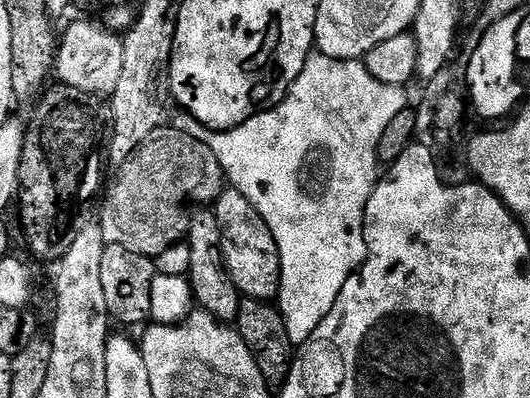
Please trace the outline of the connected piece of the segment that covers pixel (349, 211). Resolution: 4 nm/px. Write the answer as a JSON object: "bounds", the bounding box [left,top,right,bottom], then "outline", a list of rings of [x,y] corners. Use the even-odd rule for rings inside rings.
{"bounds":[172,51,407,347],"outline":[[[316,51],[310,53],[299,79],[287,96],[272,107],[262,108],[234,129],[208,129],[190,113],[178,112],[172,128],[207,143],[219,159],[228,184],[237,189],[263,215],[281,256],[279,308],[287,335],[294,347],[306,345],[313,332],[335,307],[339,291],[351,274],[356,273],[369,254],[365,242],[365,212],[379,180],[377,148],[391,119],[407,108],[406,90],[399,85],[379,83],[360,60],[340,61]]]}

